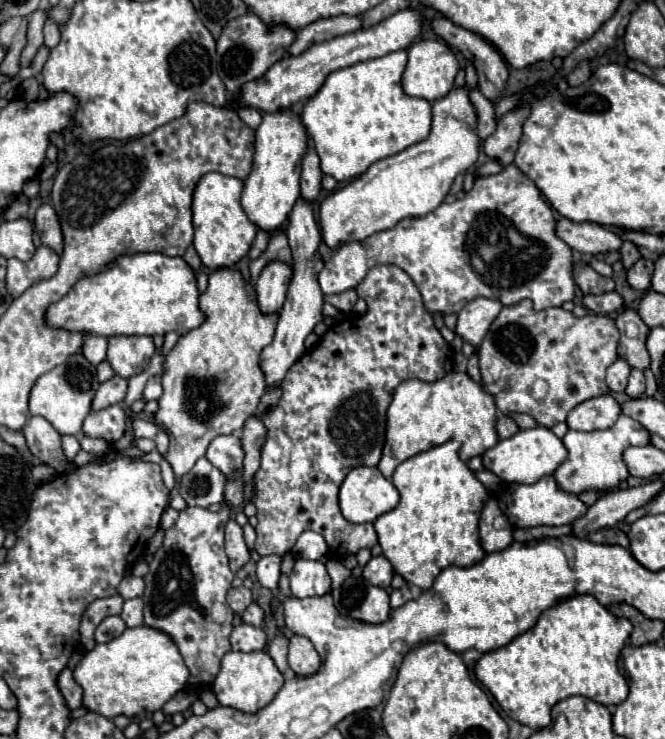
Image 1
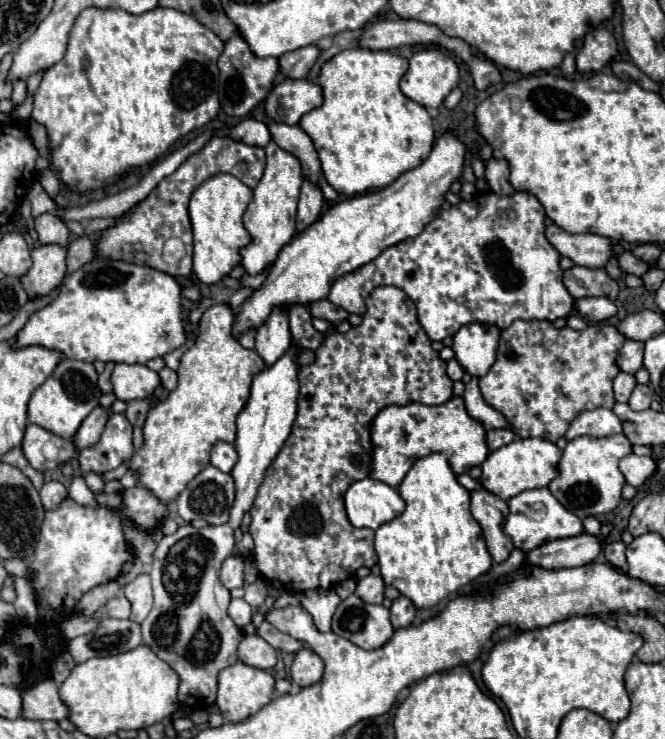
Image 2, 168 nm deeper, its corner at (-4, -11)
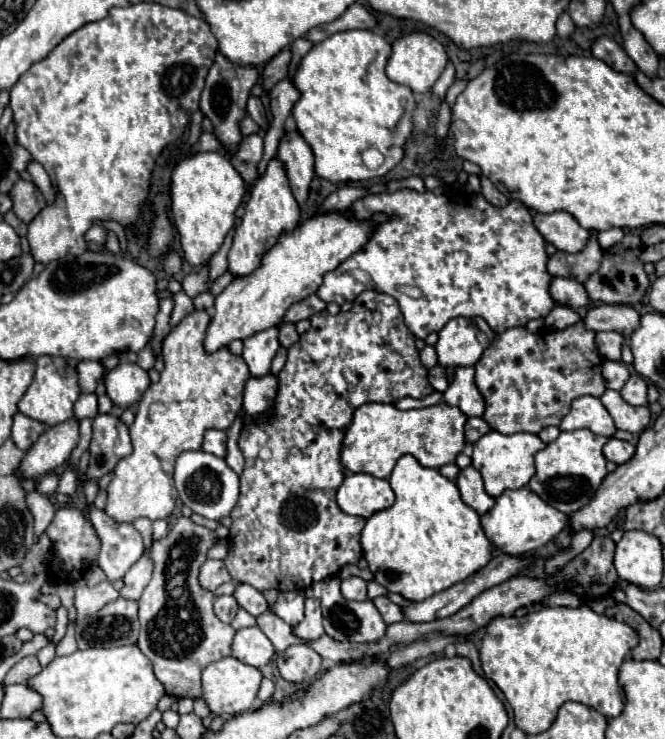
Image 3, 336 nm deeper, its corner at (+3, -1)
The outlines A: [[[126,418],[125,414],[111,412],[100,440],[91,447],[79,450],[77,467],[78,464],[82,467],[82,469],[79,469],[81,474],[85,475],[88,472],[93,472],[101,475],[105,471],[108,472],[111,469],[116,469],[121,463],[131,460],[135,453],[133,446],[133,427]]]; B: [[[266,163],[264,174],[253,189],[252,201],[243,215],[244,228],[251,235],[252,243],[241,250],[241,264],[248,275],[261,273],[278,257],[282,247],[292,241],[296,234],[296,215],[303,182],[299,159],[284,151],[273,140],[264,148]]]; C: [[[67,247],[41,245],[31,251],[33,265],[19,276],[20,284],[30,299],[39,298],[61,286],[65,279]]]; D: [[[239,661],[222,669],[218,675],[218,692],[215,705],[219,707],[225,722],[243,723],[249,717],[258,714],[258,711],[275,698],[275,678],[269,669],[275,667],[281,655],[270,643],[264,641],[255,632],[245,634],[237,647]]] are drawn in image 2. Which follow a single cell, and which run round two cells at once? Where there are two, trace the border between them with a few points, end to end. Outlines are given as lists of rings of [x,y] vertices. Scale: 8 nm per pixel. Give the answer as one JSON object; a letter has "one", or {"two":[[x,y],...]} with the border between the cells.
{"A":"one","B":"one","C":"one","D":{"two":[[239,660],[253,666],[267,670]]}}

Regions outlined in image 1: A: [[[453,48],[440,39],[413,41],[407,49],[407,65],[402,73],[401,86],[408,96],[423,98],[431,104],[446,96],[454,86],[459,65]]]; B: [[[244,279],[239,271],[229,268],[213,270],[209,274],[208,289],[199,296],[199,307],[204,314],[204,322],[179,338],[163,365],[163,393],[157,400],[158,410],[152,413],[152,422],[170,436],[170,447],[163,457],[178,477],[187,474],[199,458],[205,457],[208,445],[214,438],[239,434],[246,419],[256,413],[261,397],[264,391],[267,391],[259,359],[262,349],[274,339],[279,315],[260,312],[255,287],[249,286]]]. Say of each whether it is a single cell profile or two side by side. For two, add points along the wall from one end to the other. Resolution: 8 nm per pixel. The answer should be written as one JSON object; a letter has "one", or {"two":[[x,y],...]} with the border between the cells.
{"A":"one","B":"one"}

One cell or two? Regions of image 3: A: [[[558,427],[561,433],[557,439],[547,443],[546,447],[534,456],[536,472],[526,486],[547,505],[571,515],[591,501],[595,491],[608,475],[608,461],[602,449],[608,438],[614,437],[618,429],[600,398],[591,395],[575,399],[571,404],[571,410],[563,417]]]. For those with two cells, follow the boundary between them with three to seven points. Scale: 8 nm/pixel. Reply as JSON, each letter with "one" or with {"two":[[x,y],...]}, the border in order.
{"A":{"two":[[561,432],[563,430],[583,427],[596,434],[608,437]]}}

